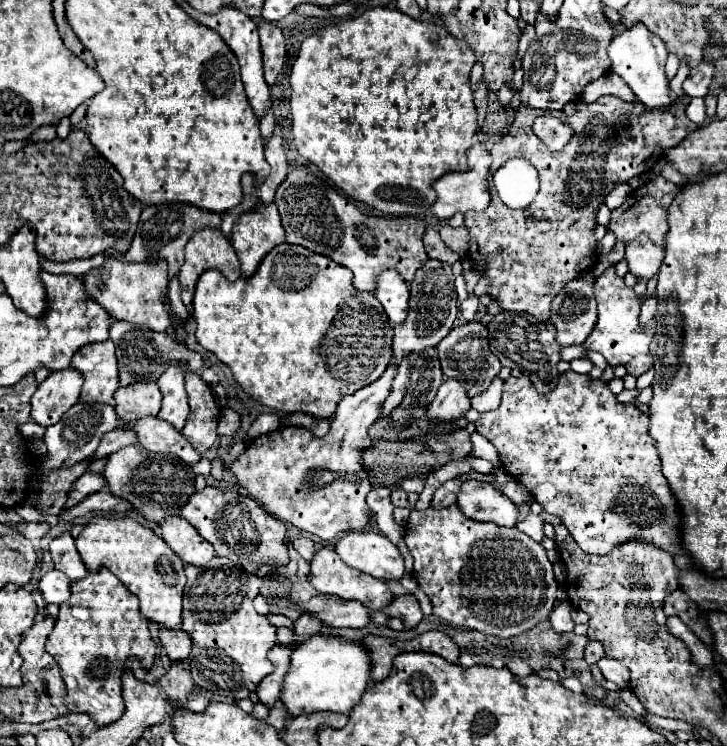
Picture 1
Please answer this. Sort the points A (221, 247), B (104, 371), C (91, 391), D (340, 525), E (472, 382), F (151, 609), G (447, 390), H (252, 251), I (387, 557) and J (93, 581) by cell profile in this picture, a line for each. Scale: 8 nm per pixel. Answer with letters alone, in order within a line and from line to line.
A
B C
D
E
F
G
H
I
J

